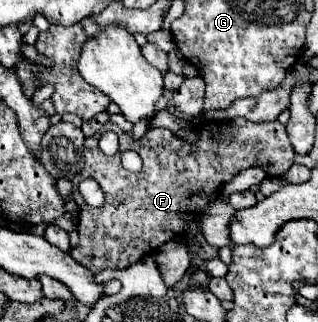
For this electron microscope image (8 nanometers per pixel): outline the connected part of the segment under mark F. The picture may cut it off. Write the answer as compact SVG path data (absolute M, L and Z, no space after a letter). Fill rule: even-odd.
M246 118L210 122L200 128L194 144L178 138L166 128L150 128L142 140L132 140L130 132L124 132L116 124L106 122L100 132L86 138L84 170L72 178L72 192L80 206L80 242L70 250L70 254L74 260L90 266L94 272L102 272L104 268L128 268L164 242L182 234L186 224L180 222L190 222L194 226L198 210L204 210L206 202L214 200L218 186L230 182L242 168L262 166L268 176L282 176L292 166L292 156L294 148L288 140L286 128L278 120L266 124L252 124L246 122ZM106 130L118 132L120 152L136 150L142 156L144 166L140 172L128 172L120 162L120 154L104 156L100 152L98 140ZM84 178L94 178L102 186L106 196L102 208L88 206L80 196L78 182Z

